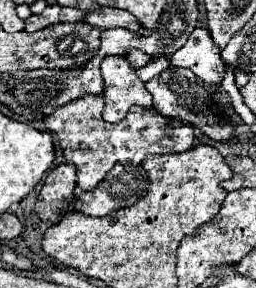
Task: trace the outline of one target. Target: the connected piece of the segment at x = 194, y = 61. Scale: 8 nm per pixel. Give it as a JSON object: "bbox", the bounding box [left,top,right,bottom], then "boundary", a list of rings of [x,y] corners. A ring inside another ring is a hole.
{"bbox":[172,27,224,87],"boundary":[[[196,27],[188,37],[186,45],[172,53],[172,65],[188,67],[200,77],[208,87],[220,87],[224,79],[224,61],[220,57],[220,49],[214,45],[206,27]]]}

